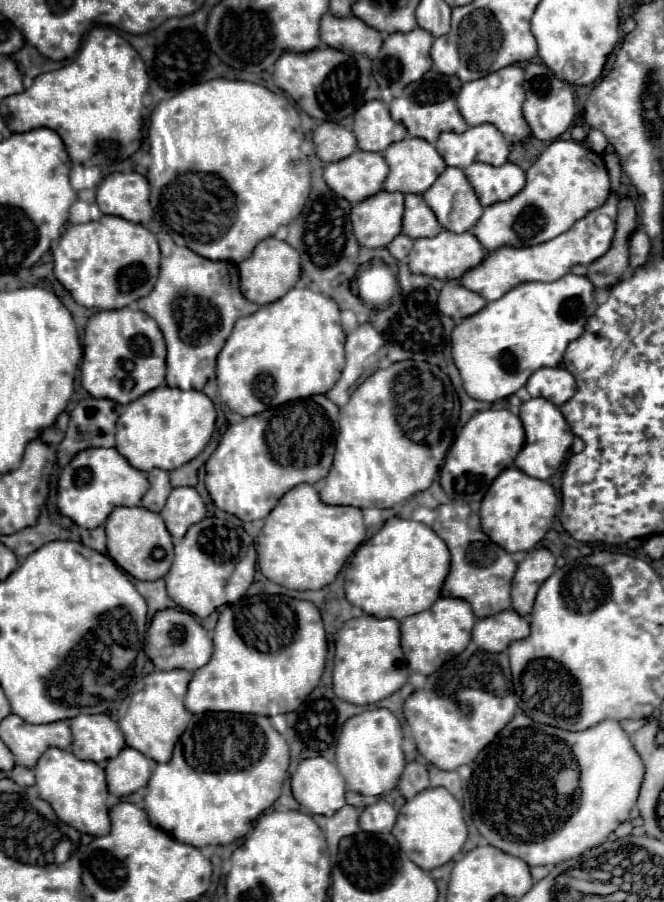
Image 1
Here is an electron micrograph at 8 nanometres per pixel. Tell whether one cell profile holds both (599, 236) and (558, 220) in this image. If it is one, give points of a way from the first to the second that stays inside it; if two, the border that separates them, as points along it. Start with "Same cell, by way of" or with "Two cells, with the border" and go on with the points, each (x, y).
Two cells, with the border (511, 247), (534, 247), (566, 233), (579, 219), (586, 217), (586, 214), (591, 213), (591, 211), (602, 207), (612, 192)

